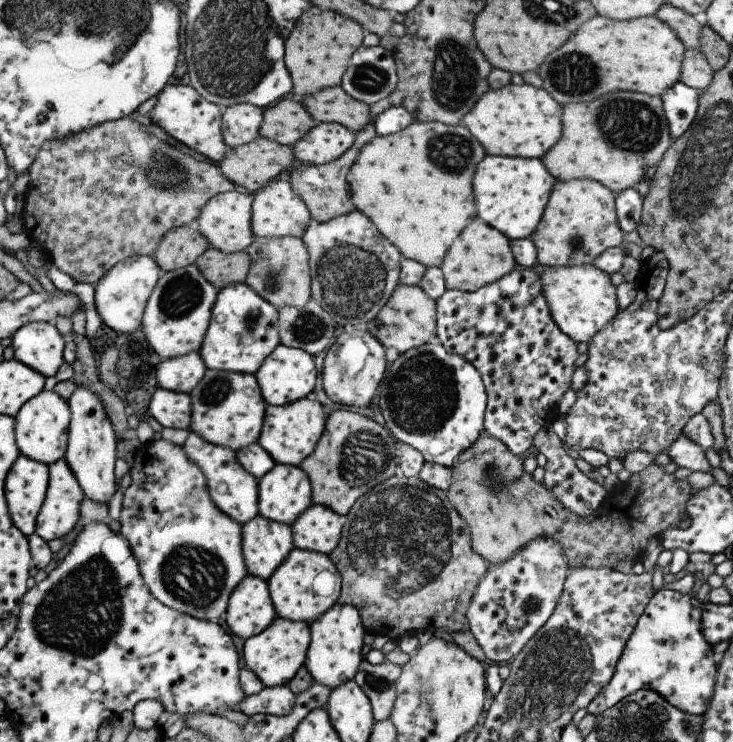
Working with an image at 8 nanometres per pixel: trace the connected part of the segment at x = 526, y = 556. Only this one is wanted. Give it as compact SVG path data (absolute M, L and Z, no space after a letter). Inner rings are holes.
M547 535L526 542L507 560L489 563L476 582L464 617L483 654L494 664L507 664L543 626L559 600L567 564L562 546Z

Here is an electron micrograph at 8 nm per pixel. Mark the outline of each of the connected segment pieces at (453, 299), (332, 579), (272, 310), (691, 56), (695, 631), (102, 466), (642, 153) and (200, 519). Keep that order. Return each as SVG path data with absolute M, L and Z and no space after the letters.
M515 268L504 274L501 278L483 285L481 288L473 292L465 292L455 289L445 289L443 294L435 300L435 316L436 325L434 330L434 340L441 343L441 346L448 352L458 354L461 358L470 362L475 370L481 374L483 386L486 394L486 407L483 415L483 430L493 438L499 439L510 451L511 454L519 456L524 455L527 449L532 448L531 439L533 435L542 428L551 428L550 422L553 418L561 417L562 415L557 410L557 402L559 402L563 392L569 388L570 378L573 374L573 361L577 358L576 342L573 342L568 336L563 334L559 328L555 326L546 302L543 298L542 288L539 284L538 274L534 268Z
M293 547L266 580L276 617L310 623L323 614L340 593L340 576L330 558L323 553Z
M245 282L230 284L219 289L210 311L207 330L198 350L198 355L207 369L253 374L262 360L279 344L278 309L255 294L255 291L251 290Z
M688 48L683 51L680 80L698 92L704 92L712 81L713 71L698 49Z
M659 589L645 605L641 616L636 620L629 638L627 638L613 674L607 684L595 694L586 706L586 712L593 716L617 704L621 698L637 693L638 690L655 691L671 706L690 715L702 715L707 708L715 684L716 665L713 662L712 645L701 634L700 612L702 602L697 597L682 595L677 591Z
M77 387L68 399L70 419L68 422L66 449L63 460L71 469L85 499L108 504L115 492L113 463L116 459L114 430L98 397L87 389Z
M613 92L611 104L607 94L587 104L565 104L561 108L560 119L562 131L559 140L540 158L547 172L550 172L556 181L591 179L600 182L614 194L633 188L645 178L651 178L656 164L672 141L660 98L638 92Z
M161 438L141 443L128 465L130 483L122 492L118 533L127 539L142 581L163 606L201 620L220 622L231 591L248 573L241 552L240 524L213 504L203 473L179 445Z

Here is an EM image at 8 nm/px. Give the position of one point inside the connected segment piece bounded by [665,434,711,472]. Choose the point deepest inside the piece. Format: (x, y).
(683, 452)

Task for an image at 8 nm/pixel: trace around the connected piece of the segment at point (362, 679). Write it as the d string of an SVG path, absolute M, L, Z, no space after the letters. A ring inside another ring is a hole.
M365 658L359 661L352 678L368 698L375 721L388 718L396 697L395 679L399 676L400 666L389 662L371 665Z

